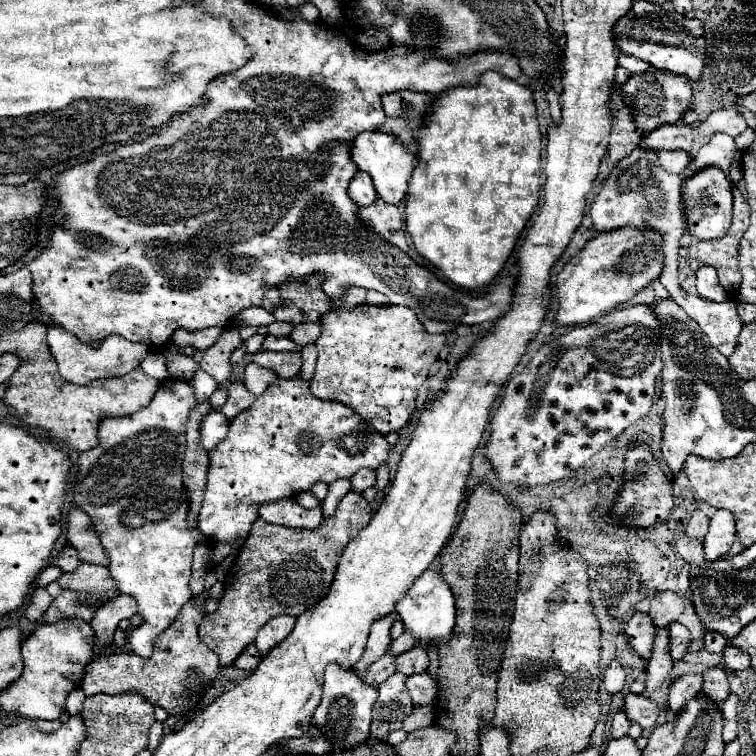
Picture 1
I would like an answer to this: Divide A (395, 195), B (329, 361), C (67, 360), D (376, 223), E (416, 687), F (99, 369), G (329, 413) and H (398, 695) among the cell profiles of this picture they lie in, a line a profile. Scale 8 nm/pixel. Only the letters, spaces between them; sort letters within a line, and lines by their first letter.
A
B
C F
D
E
G
H

